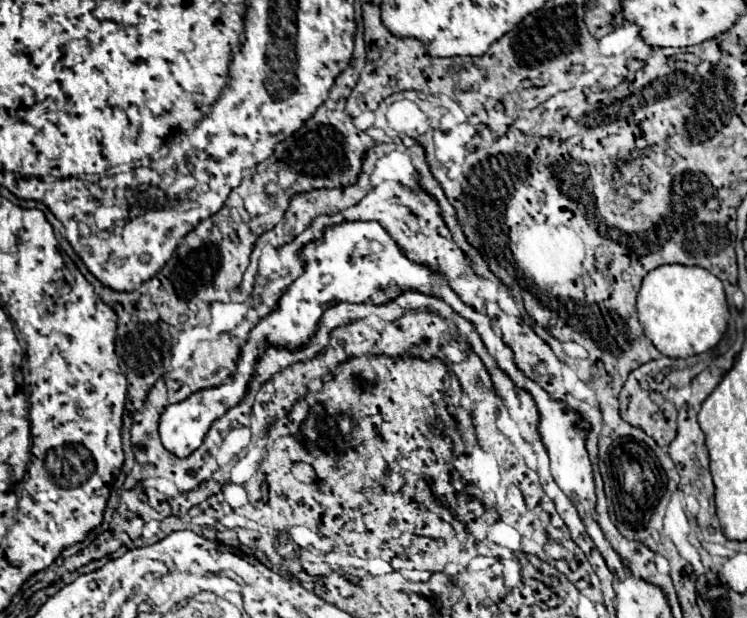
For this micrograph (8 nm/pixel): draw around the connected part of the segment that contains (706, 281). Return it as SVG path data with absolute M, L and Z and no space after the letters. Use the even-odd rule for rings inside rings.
M662 265L650 271L638 291L638 319L644 335L666 357L686 359L710 351L726 333L730 313L724 297L724 285L702 267Z

